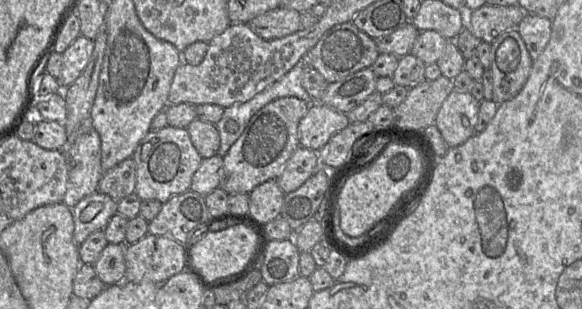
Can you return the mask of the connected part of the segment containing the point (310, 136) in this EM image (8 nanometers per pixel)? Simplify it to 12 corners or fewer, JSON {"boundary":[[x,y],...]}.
{"boundary":[[314,102],[298,125],[300,146],[320,151],[349,124]]}

